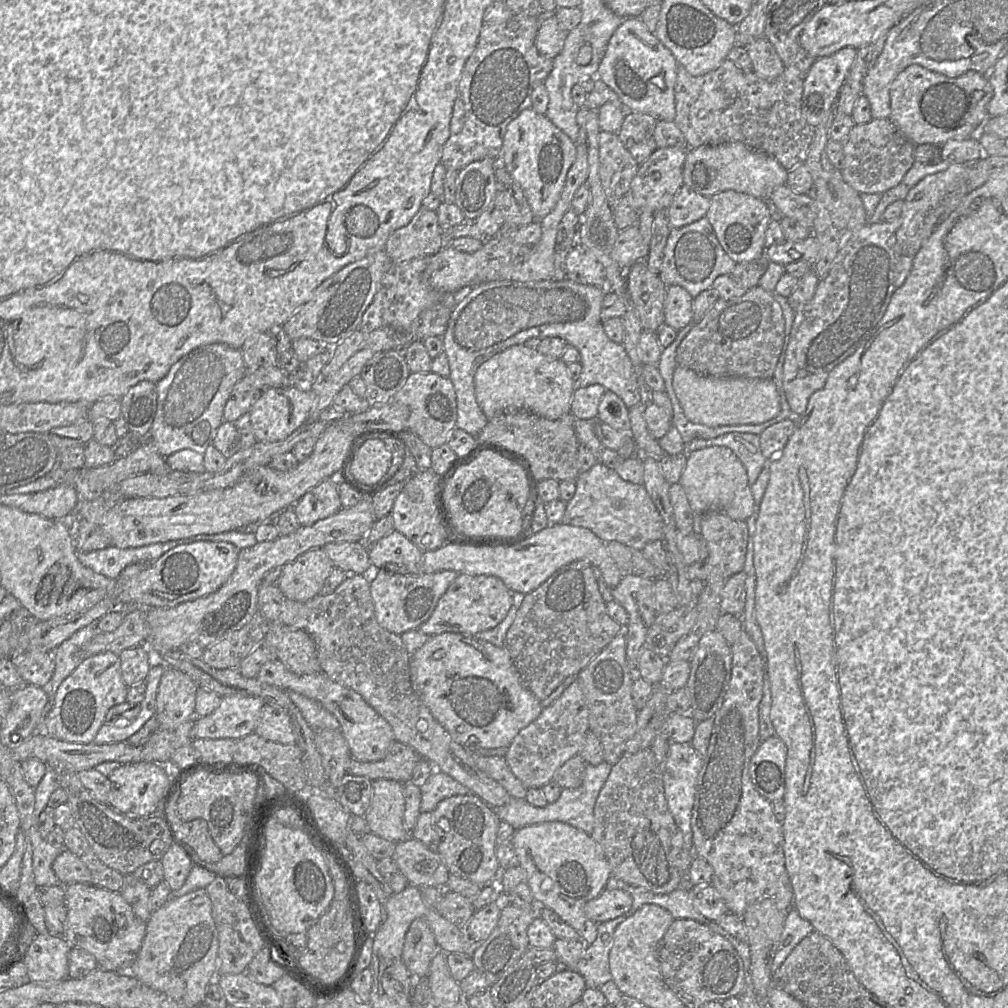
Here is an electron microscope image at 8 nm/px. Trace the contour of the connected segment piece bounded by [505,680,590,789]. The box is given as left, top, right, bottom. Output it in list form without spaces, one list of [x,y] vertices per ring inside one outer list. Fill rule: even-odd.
[[[576,680],[550,706],[523,728],[506,751],[505,759],[513,774],[528,788],[540,788],[553,780],[557,769],[579,755],[589,732],[589,711],[584,694]]]

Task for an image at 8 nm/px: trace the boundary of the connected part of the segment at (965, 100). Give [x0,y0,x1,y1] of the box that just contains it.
[889,64,993,145]

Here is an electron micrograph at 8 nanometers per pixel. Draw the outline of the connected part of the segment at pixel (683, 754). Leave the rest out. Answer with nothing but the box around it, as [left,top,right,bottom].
[663,741,703,846]

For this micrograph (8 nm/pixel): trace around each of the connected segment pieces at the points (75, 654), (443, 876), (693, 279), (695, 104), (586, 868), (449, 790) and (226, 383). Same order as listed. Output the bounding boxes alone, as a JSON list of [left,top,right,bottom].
[[43,622,98,705],[392,836,450,889],[658,216,736,298],[673,59,814,171],[513,821,610,944],[418,769,471,813],[148,343,247,472]]

